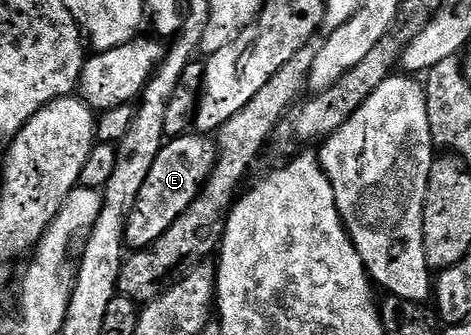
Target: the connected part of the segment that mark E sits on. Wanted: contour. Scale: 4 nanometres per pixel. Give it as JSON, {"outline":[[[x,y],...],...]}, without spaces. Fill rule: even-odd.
{"outline":[[[191,131],[182,137],[167,140],[160,155],[156,155],[156,163],[152,163],[152,171],[148,171],[144,187],[140,187],[132,215],[128,215],[126,244],[131,250],[143,249],[156,243],[156,239],[160,239],[160,235],[164,235],[164,231],[168,231],[168,227],[172,227],[172,223],[176,223],[176,219],[180,219],[180,215],[192,207],[212,175],[217,158],[218,147],[213,136]]]}

